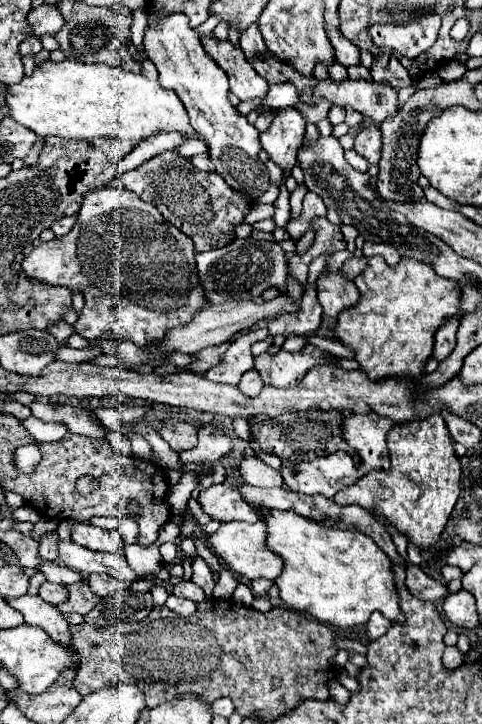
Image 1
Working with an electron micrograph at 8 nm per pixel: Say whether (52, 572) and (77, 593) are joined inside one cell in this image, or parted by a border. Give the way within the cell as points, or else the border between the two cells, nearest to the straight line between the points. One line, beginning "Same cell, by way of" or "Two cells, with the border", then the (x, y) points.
Two cells, with the border (65, 586), (79, 584), (80, 582), (86, 579)

